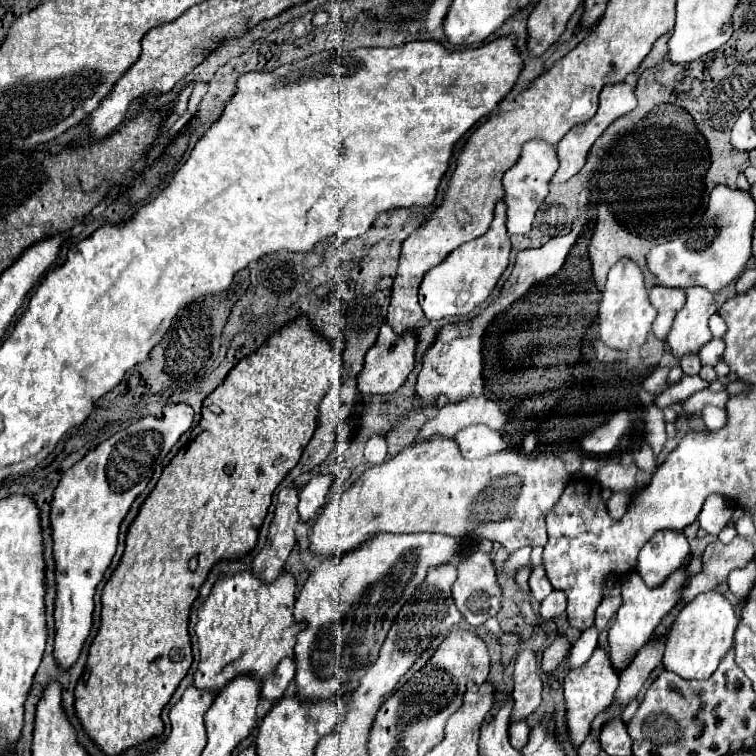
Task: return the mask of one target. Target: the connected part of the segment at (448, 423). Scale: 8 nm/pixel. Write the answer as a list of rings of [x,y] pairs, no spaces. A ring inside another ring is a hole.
[[[469,396],[459,402],[449,402],[439,408],[439,412],[427,420],[417,440],[427,440],[429,436],[443,436],[453,438],[459,430],[471,424],[487,424],[491,428],[503,428],[507,422],[507,416],[499,410],[499,406],[485,396]]]

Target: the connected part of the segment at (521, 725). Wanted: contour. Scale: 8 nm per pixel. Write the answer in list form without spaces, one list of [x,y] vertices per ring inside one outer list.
[[[519,720],[519,722],[513,722],[511,728],[509,728],[509,738],[511,738],[511,746],[513,748],[521,748],[525,746],[527,742],[527,736],[529,736],[529,726],[525,720]]]

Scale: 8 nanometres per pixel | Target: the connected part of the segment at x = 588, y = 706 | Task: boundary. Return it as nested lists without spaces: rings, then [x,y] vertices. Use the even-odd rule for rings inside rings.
[[[595,648],[589,662],[583,664],[581,668],[567,672],[567,676],[563,680],[565,702],[567,702],[567,720],[569,720],[567,726],[569,726],[569,734],[571,734],[575,746],[579,746],[585,740],[585,736],[589,734],[593,718],[611,704],[617,686],[619,686],[619,676],[613,670],[609,654],[603,648]]]

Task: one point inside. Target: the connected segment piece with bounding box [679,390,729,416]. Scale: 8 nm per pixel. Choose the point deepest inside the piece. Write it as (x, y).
(693, 405)

